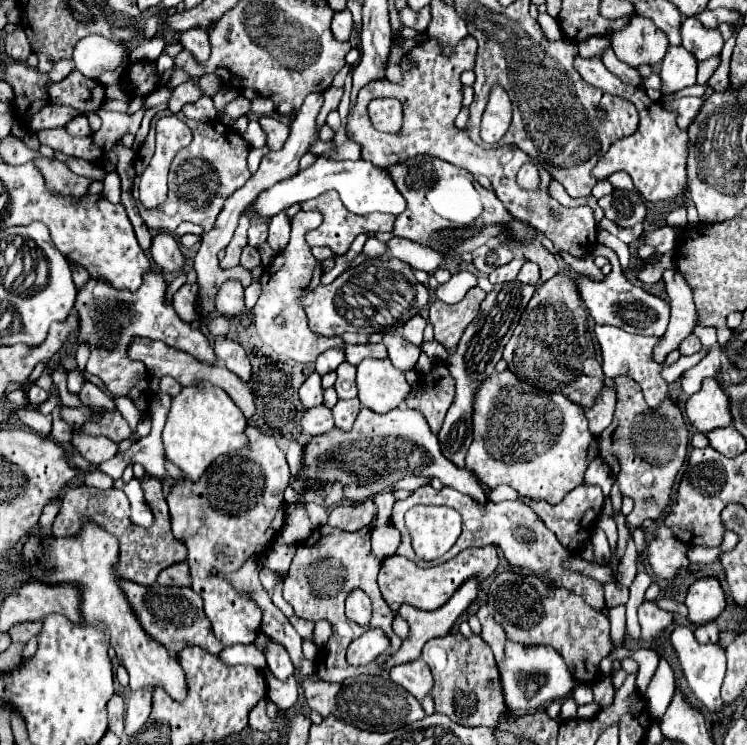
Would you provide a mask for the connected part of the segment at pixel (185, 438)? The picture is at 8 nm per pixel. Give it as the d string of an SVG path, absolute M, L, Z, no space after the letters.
M209 383L197 387L183 387L177 397L173 397L171 411L163 429L165 457L175 463L191 481L197 481L203 471L219 457L227 453L241 451L247 445L247 417L231 401L231 397Z

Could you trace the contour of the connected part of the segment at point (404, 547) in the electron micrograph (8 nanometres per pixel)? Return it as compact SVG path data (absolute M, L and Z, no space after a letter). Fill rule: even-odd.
M421 485L419 489L415 489L407 499L403 501L395 501L393 505L393 519L391 525L395 525L401 531L401 545L397 547L395 555L403 555L421 568L429 568L435 565L445 563L447 559L455 557L459 551L469 549L469 547L485 547L485 545L497 545L503 549L507 561L511 563L511 567L525 567L529 571L533 571L535 575L543 575L553 587L563 587L567 591L571 591L573 595L579 595L589 607L603 611L607 607L605 597L603 597L603 583L585 577L577 571L567 571L565 563L571 561L577 553L571 551L569 547L563 547L559 543L559 539L555 539L555 533L549 531L543 521L535 515L535 511L531 507L527 507L525 503L519 501L503 501L503 503L487 503L487 507L481 507L477 501L473 501L469 495L463 495L451 487L441 487L439 491L435 491L431 485ZM413 503L421 503L421 505L447 505L455 511L461 513L463 517L463 533L459 535L457 543L441 557L434 561L423 561L415 557L411 545L411 537L405 523L403 523L403 515L409 511L409 505Z

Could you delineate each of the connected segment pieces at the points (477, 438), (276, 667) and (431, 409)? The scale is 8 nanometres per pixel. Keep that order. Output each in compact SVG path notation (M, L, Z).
M511 371L495 373L491 375L475 397L475 413L473 413L473 443L467 451L467 463L465 467L471 469L479 481L487 487L497 485L509 485L519 495L547 501L547 503L559 503L567 491L575 489L579 483L583 483L585 471L593 459L599 457L599 441L589 431L587 417L583 409L569 401L561 393L545 393L539 391L523 381L519 381Z
M269 641L265 647L263 647L263 653L267 657L267 667L271 669L271 673L281 679L281 681L287 681L293 673L295 673L295 667L285 651L283 645L275 643L275 641Z
M435 363L433 369L427 375L419 375L419 385L425 387L423 397L405 397L407 407L419 409L433 433L439 433L445 413L449 411L453 399L455 399L455 381L447 369L447 365Z

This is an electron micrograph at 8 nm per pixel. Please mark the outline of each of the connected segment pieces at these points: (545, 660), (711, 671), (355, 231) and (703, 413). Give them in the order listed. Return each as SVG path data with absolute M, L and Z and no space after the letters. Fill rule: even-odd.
M509 641L505 645L505 663L503 667L499 667L501 671L501 683L503 683L503 691L505 691L505 703L509 709L513 709L515 713L531 713L537 711L541 707L545 707L547 703L551 703L553 699L571 693L573 689L573 675L567 669L567 665L563 663L563 657L551 649L551 647L523 647L521 643Z
M675 627L675 631L671 633L671 645L673 649L677 651L677 657L679 657L679 663L681 663L681 669L685 673L685 679L691 687L691 691L699 697L699 701L705 705L707 711L711 713L719 713L723 709L723 699L721 699L721 683L725 679L725 669L727 669L727 657L725 657L725 649L721 649L719 645L701 645L695 637L693 637L693 631L689 627L685 627L687 631L681 631L681 627ZM683 643L683 649L679 647ZM685 643L687 645L685 645Z
M327 191L327 193L323 193L323 195L319 195L319 197L311 199L311 201L307 201L307 203L301 203L301 207L303 207L303 209L311 209L311 211L317 209L317 211L321 211L321 215L323 215L321 227L307 233L307 243L309 243L311 247L315 247L315 245L331 247L337 255L345 253L345 251L351 247L351 243L353 243L353 239L355 239L357 235L367 233L367 231L391 231L391 229L393 229L393 223L395 223L395 215L371 213L371 215L361 217L361 215L355 215L355 213L347 211L347 209L343 207L343 201L339 199L339 195L335 195L335 191Z
M705 379L701 391L687 401L687 419L701 431L709 433L715 427L731 425L731 399L717 379Z

